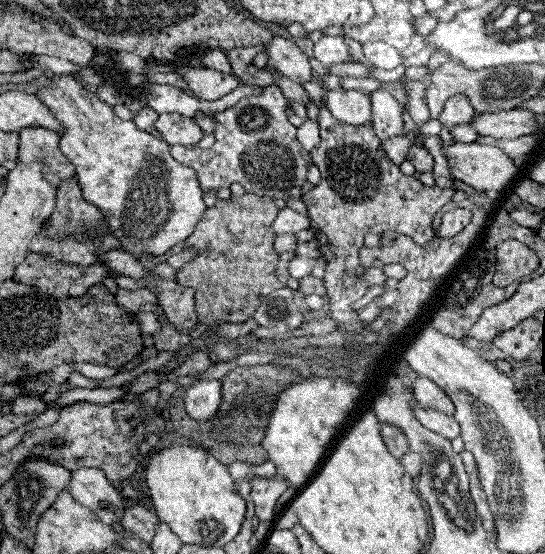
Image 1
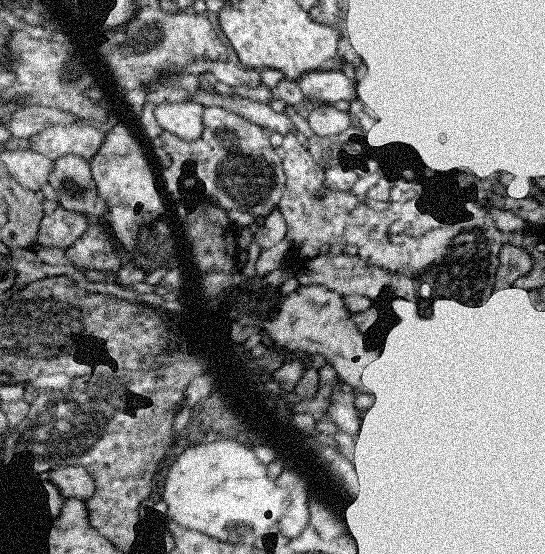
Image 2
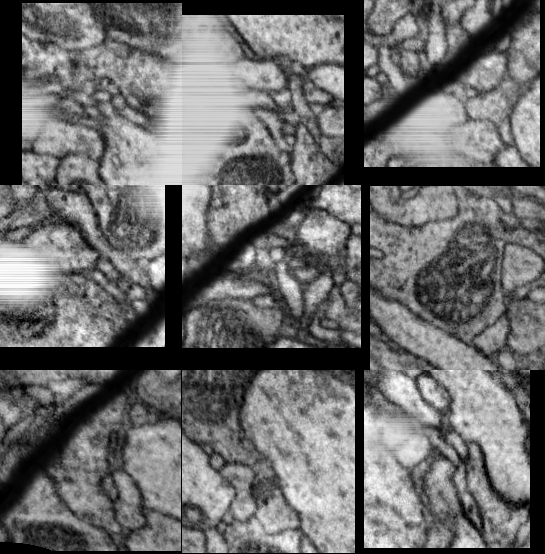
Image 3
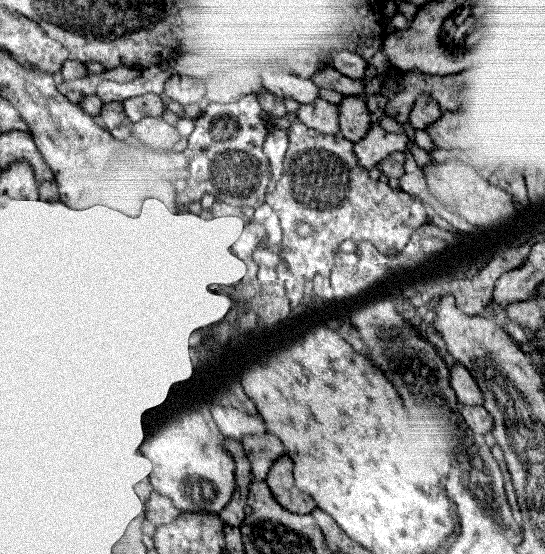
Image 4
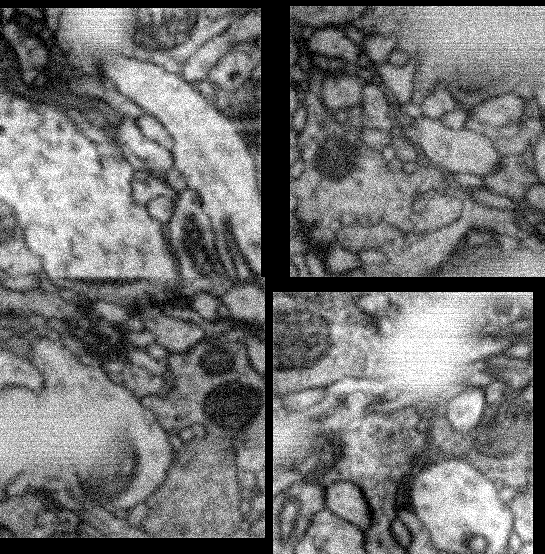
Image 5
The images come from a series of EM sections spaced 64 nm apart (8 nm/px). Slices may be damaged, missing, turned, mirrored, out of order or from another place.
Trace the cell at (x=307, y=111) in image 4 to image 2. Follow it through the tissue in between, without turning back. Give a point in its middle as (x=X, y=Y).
(x=324, y=121)

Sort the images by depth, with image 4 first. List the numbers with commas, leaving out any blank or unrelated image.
4, 1, 5, 3, 2

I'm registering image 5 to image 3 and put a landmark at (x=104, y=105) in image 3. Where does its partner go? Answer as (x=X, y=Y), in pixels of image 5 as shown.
(x=51, y=347)

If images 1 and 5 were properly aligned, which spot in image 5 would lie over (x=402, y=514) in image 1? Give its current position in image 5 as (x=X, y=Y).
(x=146, y=260)

